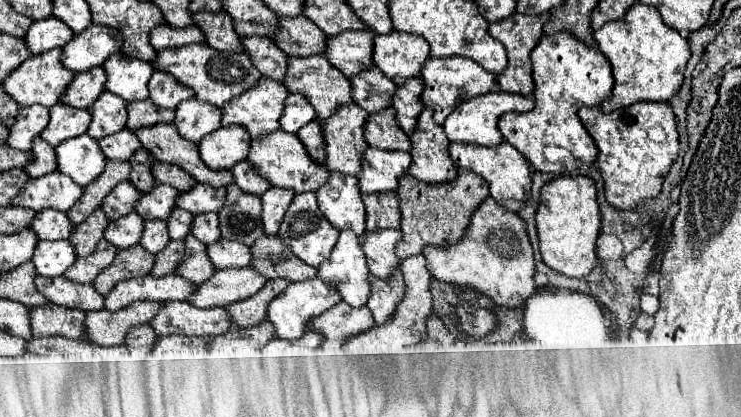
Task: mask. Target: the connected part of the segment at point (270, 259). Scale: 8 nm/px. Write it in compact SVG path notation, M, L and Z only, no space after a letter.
M262 235L258 243L252 247L252 263L250 267L258 271L266 279L290 279L290 281L302 281L316 277L316 269L310 265L304 265L292 251L282 243L282 239Z

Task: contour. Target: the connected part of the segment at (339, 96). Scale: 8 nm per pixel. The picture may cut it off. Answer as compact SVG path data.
M316 53L310 57L288 57L288 71L282 79L282 85L288 89L288 93L304 95L312 103L320 119L326 119L326 115L330 115L330 111L334 111L338 103L352 103L348 77L344 77L336 67L332 67L324 53Z

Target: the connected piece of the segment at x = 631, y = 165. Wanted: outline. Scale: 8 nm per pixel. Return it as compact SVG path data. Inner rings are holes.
M634 103L604 113L600 107L582 107L578 117L598 147L598 171L604 179L604 197L618 209L632 209L660 193L662 181L678 157L676 117L668 103Z

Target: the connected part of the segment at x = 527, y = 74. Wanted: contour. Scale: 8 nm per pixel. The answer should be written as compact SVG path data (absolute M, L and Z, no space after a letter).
M514 13L502 21L496 21L496 23L490 23L488 25L488 33L498 39L504 47L506 47L506 53L508 53L508 65L502 73L496 75L496 85L498 89L502 91L508 91L508 93L520 93L520 95L532 95L532 89L534 89L534 83L532 83L532 65L530 65L530 51L536 47L536 43L540 41L542 37L542 25L550 19L550 13L542 13L542 15L520 15L520 13Z

